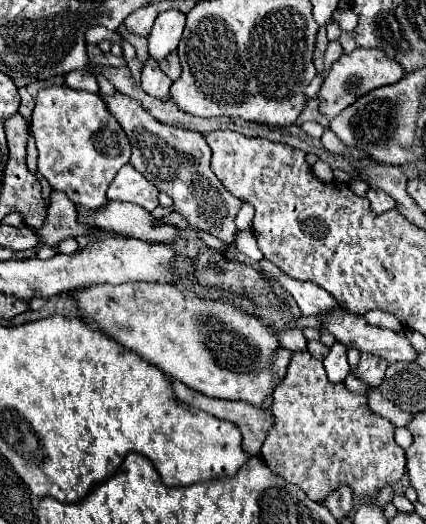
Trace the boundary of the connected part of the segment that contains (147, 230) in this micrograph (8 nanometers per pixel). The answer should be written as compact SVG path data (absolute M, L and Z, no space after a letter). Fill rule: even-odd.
M107 202L103 210L79 210L79 222L95 224L101 230L111 230L119 234L127 234L141 240L151 242L167 242L177 240L179 234L173 226L153 226L155 218L135 204L123 204L123 202Z

